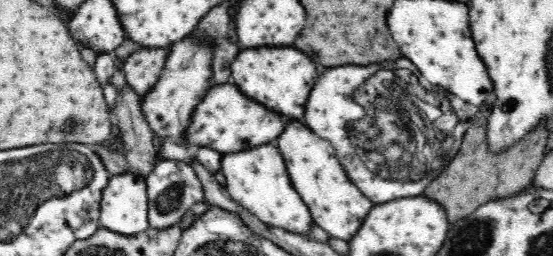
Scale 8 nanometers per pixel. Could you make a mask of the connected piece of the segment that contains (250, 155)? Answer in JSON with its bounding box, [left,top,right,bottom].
[220,144,314,236]

